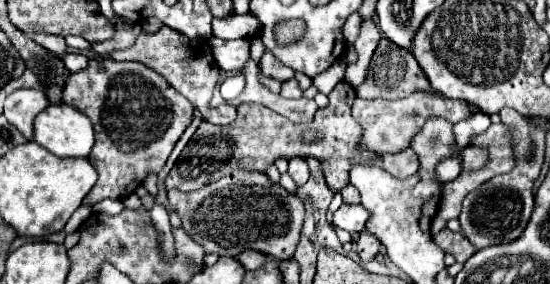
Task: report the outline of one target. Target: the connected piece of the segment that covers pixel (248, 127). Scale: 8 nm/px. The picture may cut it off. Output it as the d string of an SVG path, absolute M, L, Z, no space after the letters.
M340 83L338 87L334 87L334 91L328 97L330 97L330 105L326 109L318 109L310 125L288 125L288 121L282 115L262 105L240 105L236 121L224 127L202 121L202 125L198 127L198 131L194 133L194 137L178 157L176 165L172 167L170 175L166 177L166 189L194 191L198 187L204 187L206 183L218 181L222 175L228 175L234 167L250 167L250 169L264 171L280 155L288 159L294 155L318 157L322 161L322 169L332 191L340 191L350 183L350 169L356 163L378 165L398 179L412 177L420 169L418 155L412 149L404 153L400 151L396 155L378 155L358 149L362 127L358 127L358 123L350 115L350 107L356 93L348 83Z

